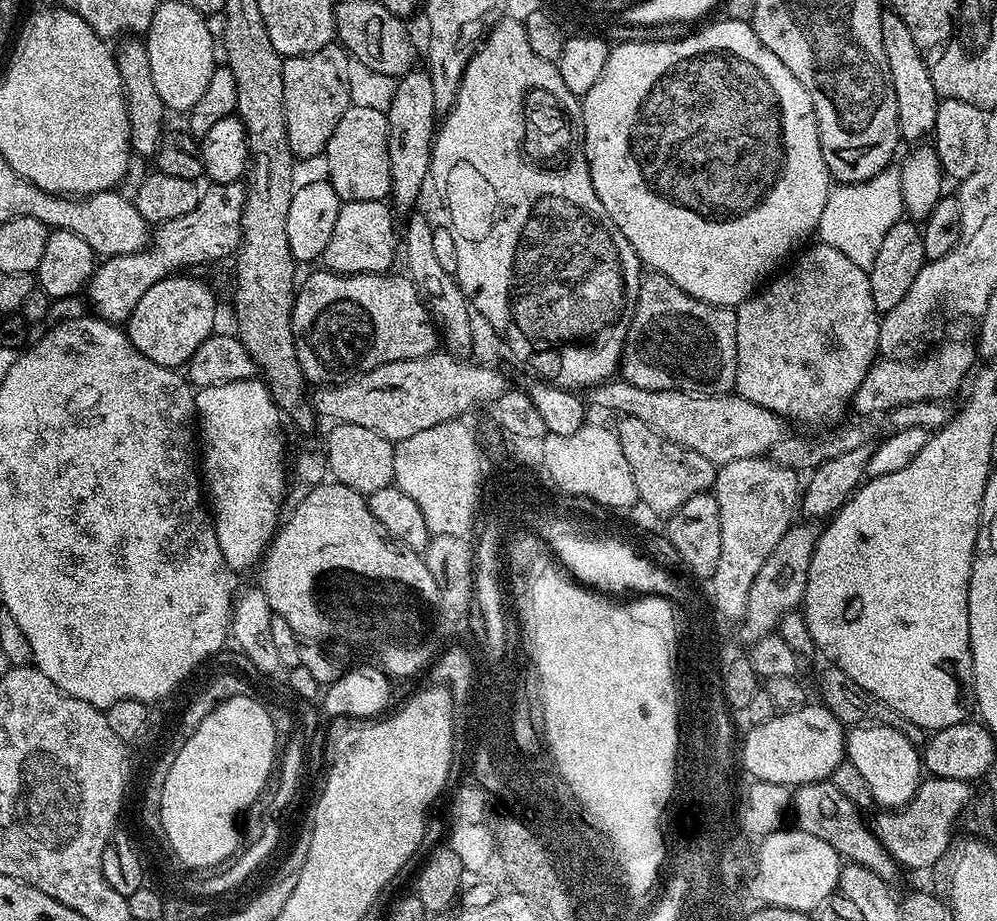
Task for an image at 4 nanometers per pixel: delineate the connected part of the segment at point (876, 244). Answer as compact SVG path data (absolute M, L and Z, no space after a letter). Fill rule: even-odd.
M889 166L866 182L829 187L820 219L818 240L846 254L854 266L867 270L874 266L874 258L878 258L878 250L890 226L894 226L894 222L898 222L904 215L900 170L899 167Z

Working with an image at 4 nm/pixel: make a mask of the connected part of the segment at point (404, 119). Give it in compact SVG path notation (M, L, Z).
M427 70L418 71L408 71L395 81L396 89L392 92L392 101L386 104L392 179L390 200L397 209L408 208L419 198L420 187L423 186L424 179L429 179L432 171L432 142L438 131L438 113L434 106L430 74Z

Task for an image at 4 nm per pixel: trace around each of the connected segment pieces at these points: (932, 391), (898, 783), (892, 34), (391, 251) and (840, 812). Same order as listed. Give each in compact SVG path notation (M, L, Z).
M948 342L925 362L918 360L904 362L900 359L902 358L884 358L868 368L863 384L859 386L850 401L854 412L856 410L860 414L881 414L882 416L910 402L947 401L961 386L973 362L976 362L976 352L971 345Z
M888 724L856 726L846 736L846 759L866 778L873 801L884 810L901 809L914 798L922 779L922 756L917 745Z
M884 10L880 13L882 22L882 50L886 50L886 66L890 66L890 82L894 82L894 98L898 98L898 126L900 135L905 141L920 142L923 136L931 137L936 131L936 111L940 100L934 90L934 82L930 82L930 70L926 70L926 62L918 50L918 42L914 42L914 34L897 12Z
M349 200L341 203L338 222L334 222L334 234L330 234L330 242L326 242L323 267L329 272L340 272L343 276L367 272L387 273L391 269L388 267L398 260L398 228L396 232L391 211L393 209L382 200Z
M820 780L816 784L802 784L795 789L791 811L794 813L794 820L798 823L799 831L814 834L814 838L822 838L826 846L834 846L834 850L845 861L861 864L866 870L886 880L894 881L896 875L902 872L902 868L896 863L894 857L887 852L886 846L879 841L875 832L869 825L864 825L861 809L850 802L838 791L828 780Z

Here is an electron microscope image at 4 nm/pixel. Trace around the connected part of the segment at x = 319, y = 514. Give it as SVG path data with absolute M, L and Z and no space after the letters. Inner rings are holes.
M335 482L315 485L305 492L308 493L297 502L296 509L289 516L287 513L286 519L277 527L276 535L264 553L258 580L273 613L286 618L297 636L308 642L320 642L320 624L324 624L324 620L316 616L316 608L312 608L312 600L308 600L308 584L312 584L312 576L316 576L320 568L332 568L332 564L340 564L340 568L356 568L356 572L368 572L368 576L396 576L396 580L408 580L408 584L416 584L416 588L420 588L420 592L424 592L428 600L432 600L432 596L440 596L438 582L434 582L430 570L426 570L423 555L399 544L388 533L386 526L382 526L382 522L378 522L378 518L370 514L365 493Z

